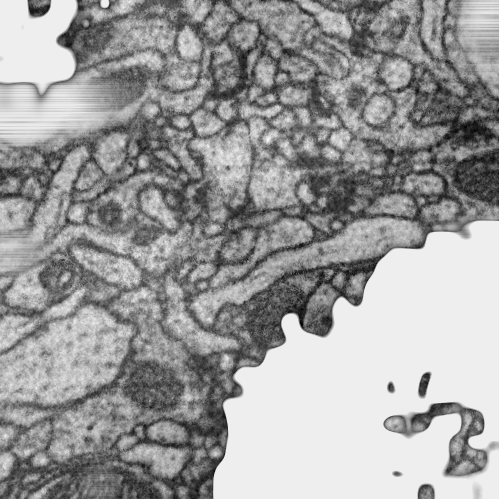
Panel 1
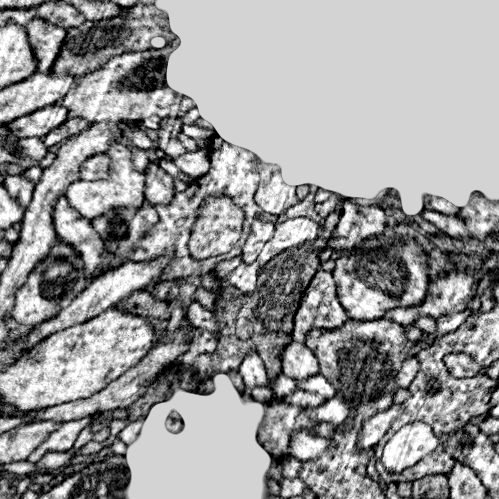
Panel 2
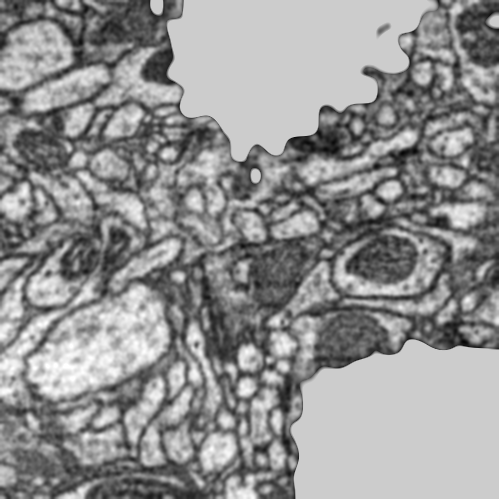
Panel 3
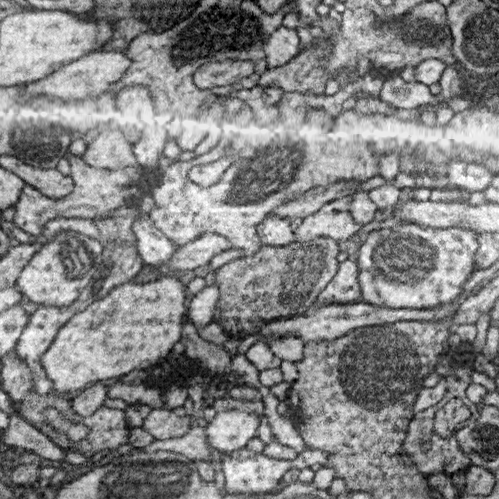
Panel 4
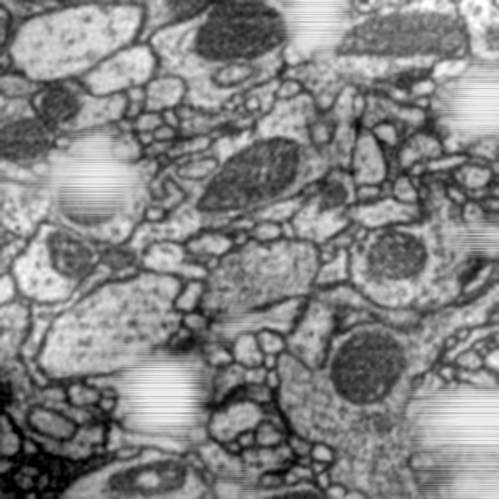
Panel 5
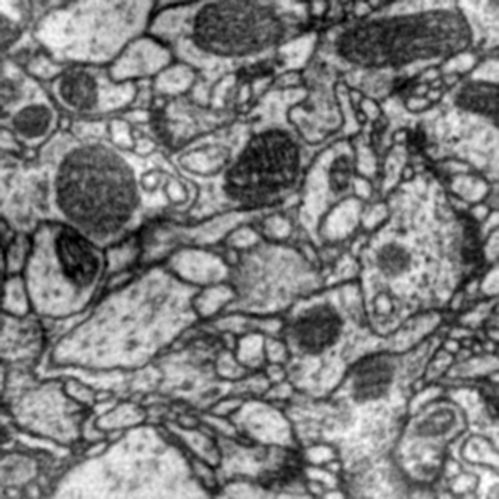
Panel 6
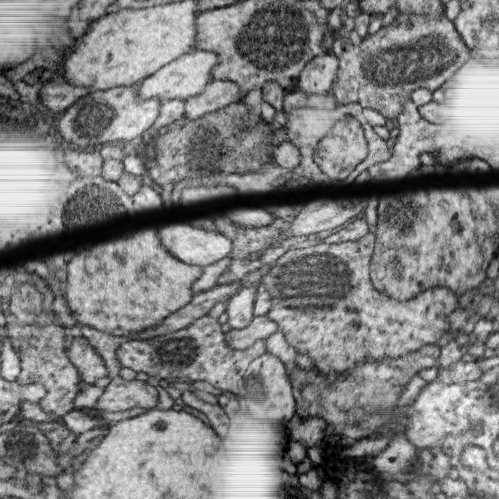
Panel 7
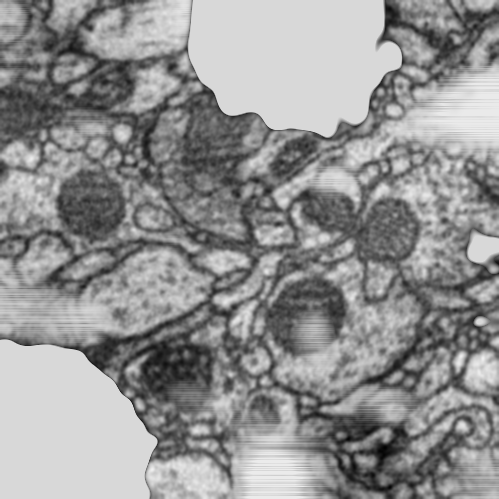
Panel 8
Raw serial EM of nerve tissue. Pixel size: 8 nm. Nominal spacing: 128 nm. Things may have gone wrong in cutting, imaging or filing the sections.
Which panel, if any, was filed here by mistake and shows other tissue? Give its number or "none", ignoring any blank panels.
none

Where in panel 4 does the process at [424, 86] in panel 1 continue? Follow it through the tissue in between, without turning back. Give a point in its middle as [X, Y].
[364, 106]

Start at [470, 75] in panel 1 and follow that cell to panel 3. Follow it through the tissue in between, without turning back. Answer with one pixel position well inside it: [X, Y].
[433, 40]

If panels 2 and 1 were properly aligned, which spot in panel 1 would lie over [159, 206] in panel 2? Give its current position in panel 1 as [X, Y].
[146, 207]

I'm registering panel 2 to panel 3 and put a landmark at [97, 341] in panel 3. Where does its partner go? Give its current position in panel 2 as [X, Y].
[89, 349]

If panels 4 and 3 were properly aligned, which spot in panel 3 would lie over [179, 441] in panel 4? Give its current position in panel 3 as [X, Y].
[182, 463]

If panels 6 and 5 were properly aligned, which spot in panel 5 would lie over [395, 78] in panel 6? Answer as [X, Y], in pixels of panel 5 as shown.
[400, 77]

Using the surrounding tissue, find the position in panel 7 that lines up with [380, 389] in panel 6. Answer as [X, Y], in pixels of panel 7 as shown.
[374, 365]

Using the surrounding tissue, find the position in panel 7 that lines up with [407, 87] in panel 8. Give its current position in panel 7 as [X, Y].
[410, 103]

